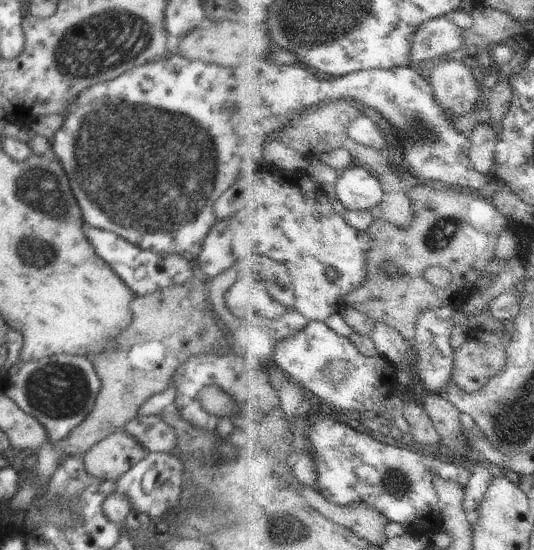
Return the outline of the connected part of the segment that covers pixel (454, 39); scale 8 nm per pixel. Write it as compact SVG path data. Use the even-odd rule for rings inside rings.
M446 17L434 18L422 26L414 40L411 63L446 57L467 44L465 30Z

